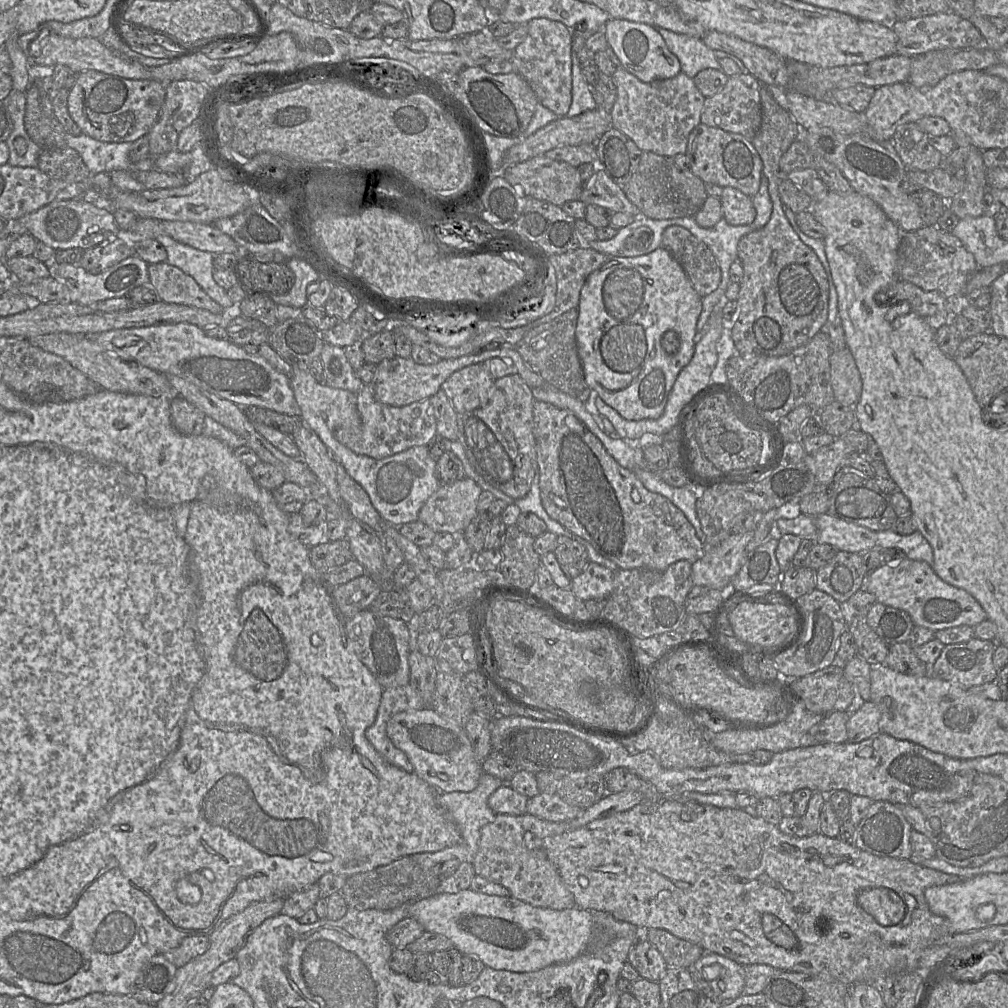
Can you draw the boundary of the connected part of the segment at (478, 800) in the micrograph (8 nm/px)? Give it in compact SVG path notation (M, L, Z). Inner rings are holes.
M482 773L477 787L470 792L454 791L450 793L438 793L438 803L455 823L461 835L461 841L441 851L413 854L411 855L412 859L423 868L431 868L450 859L458 859L461 862L472 864L479 848L481 828L491 823L497 815L489 808L488 798L503 784L504 782L500 779L490 774Z

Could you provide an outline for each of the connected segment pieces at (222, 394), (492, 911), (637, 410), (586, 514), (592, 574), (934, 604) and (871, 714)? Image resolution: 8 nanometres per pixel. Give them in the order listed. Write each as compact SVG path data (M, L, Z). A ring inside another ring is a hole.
M178 322L141 327L123 327L97 334L86 334L85 337L98 343L104 351L109 352L114 357L121 357L126 361L136 361L142 366L161 374L176 375L219 398L230 400L239 407L264 407L289 416L301 417L300 408L290 385L290 378L287 375L278 372L263 357L247 353L241 346L227 340L208 337L196 325ZM131 339L139 340L139 342L131 345L129 343Z
M470 888L455 894L435 893L418 900L410 905L408 915L420 922L425 931L445 936L460 953L478 958L486 967L520 973L571 961L586 951L596 936L595 914L589 910L579 907L564 910L535 907L512 896L488 895Z
M663 246L637 257L608 256L597 269L592 271L581 288L577 307L576 343L585 381L607 405L617 411L626 420L639 421L659 418L666 406L669 393L680 371L690 362L695 351L694 336L697 322L702 311L702 297L696 292L680 264Z
M535 400L533 404L533 420L541 503L547 514L552 519L560 523L572 533L587 540L601 556L614 562L617 567L621 569L644 568L663 571L677 561L687 560L692 564L703 557L705 554L705 545L698 538L694 527L690 524L684 513L666 497L646 489L634 472L618 464L617 461L607 452L602 442L572 411L558 408L550 403Z
M589 562L583 572L571 579L570 589L577 599L606 599L613 586L613 571L595 562Z
M903 558L894 563L884 563L866 576L863 588L872 593L877 602L905 611L914 626L922 626L934 632L967 625L975 627L988 619L979 602L967 591L944 582L924 561Z
M865 701L858 711L850 714L846 723L847 742L858 743L878 733L881 711L872 701Z

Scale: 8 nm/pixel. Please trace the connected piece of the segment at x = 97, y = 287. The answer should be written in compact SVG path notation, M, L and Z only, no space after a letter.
M135 254L107 268L99 274L87 272L79 264L57 264L50 263L50 276L55 277L68 289L68 301L92 305L98 301L124 297L131 289L149 285L148 263Z

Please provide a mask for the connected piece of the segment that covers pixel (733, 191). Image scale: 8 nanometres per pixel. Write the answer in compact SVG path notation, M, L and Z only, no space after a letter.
M723 187L720 202L722 217L730 225L748 225L756 217L751 197L736 188Z

